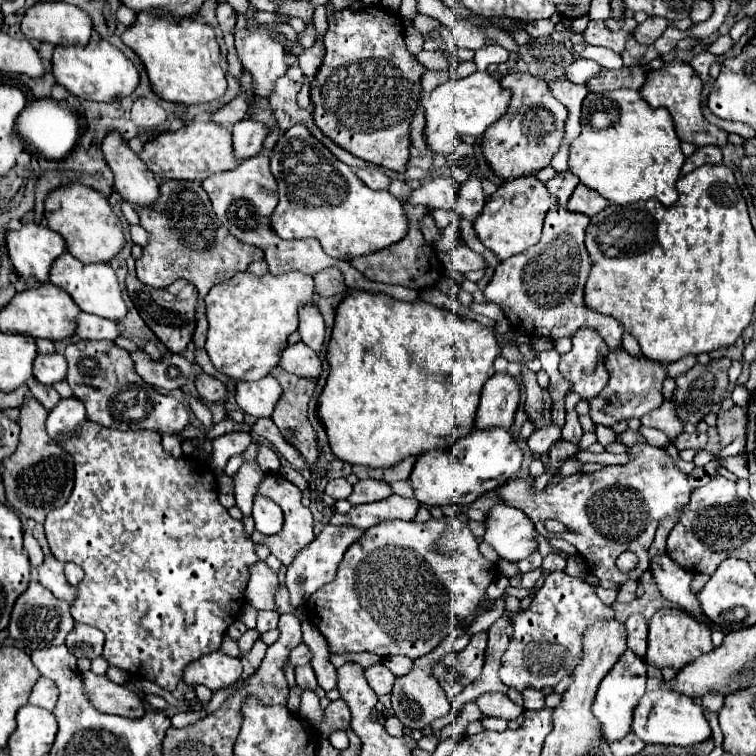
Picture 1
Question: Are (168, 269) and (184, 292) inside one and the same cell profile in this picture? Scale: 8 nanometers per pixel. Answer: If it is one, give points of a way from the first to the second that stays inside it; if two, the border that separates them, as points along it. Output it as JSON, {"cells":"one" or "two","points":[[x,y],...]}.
{"cells":"two","points":[[136,272],[138,279],[142,283],[156,289],[169,287],[180,279],[185,279],[194,285],[197,289],[196,328],[194,331]]}

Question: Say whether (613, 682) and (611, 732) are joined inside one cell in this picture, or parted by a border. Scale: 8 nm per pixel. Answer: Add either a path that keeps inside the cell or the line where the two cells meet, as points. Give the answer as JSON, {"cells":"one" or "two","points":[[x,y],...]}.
{"cells":"one","points":[[614,707]]}

